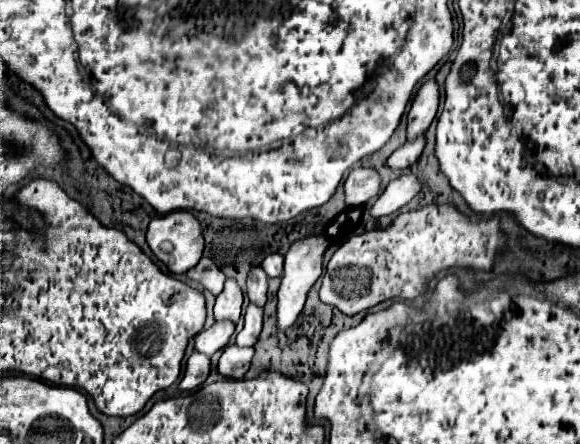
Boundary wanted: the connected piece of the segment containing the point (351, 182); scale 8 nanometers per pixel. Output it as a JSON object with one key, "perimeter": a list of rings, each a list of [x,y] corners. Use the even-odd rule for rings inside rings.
{"perimeter":[[[353,168],[347,176],[343,190],[345,190],[345,204],[347,206],[361,206],[379,194],[381,178],[371,168]]]}

